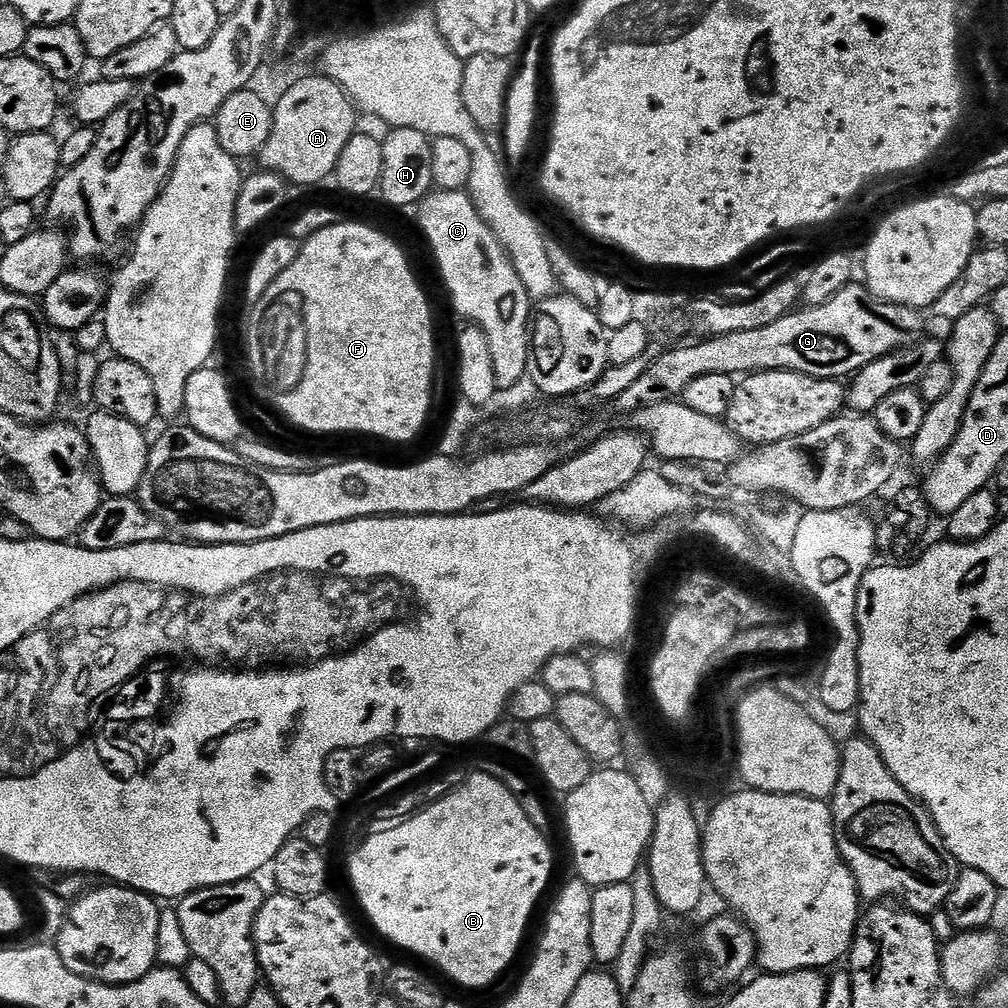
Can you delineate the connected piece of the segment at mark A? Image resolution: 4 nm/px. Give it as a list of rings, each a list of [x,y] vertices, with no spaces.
[[[323,74],[308,77],[287,91],[274,107],[272,133],[259,154],[259,163],[283,176],[289,185],[320,184],[335,173],[342,150],[357,135],[356,116],[356,105],[334,81]]]

